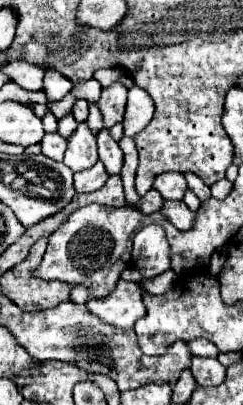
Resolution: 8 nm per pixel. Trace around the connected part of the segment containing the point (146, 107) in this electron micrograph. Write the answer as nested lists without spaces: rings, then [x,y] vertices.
[[[137,85],[129,89],[129,99],[127,99],[127,109],[125,109],[125,135],[137,135],[149,121],[153,119],[153,99],[149,93]]]

